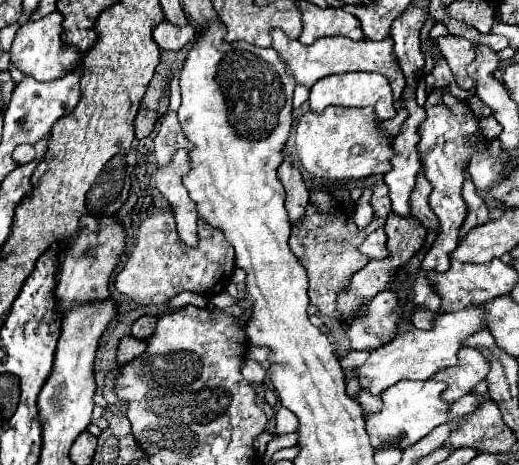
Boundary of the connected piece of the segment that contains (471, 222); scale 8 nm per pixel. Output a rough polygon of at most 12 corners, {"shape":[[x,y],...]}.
{"shape":[[467,175],[463,199],[467,219],[459,231],[459,241],[489,221],[487,203],[475,193]]}

